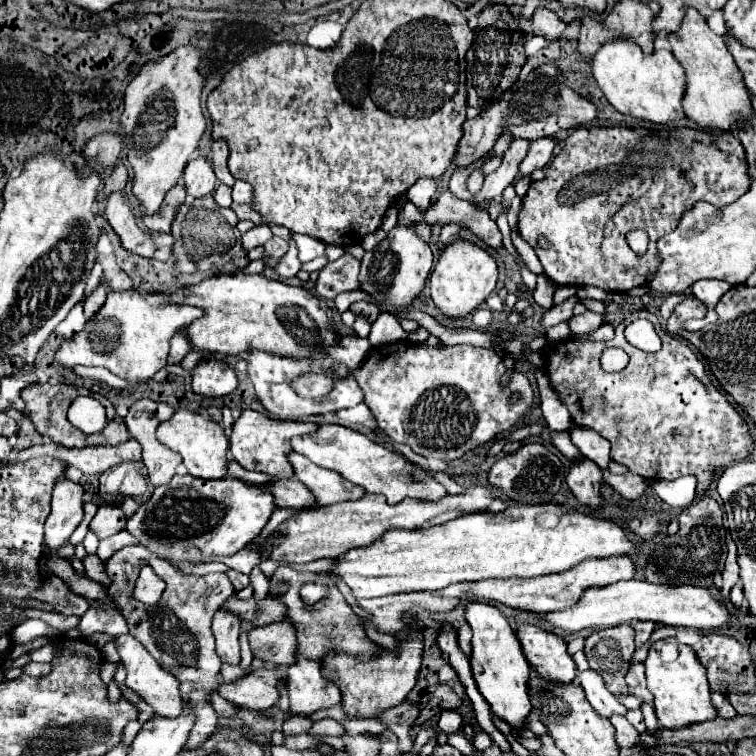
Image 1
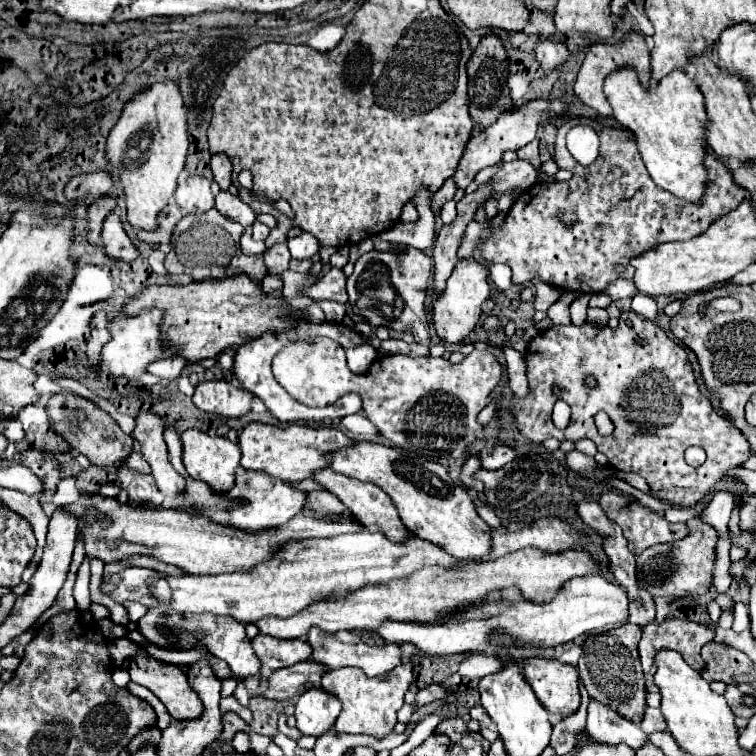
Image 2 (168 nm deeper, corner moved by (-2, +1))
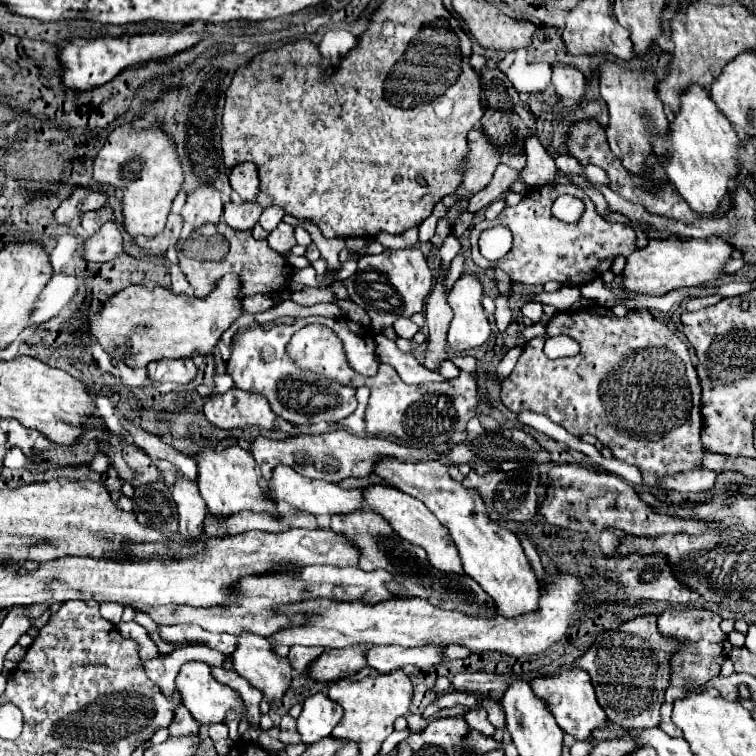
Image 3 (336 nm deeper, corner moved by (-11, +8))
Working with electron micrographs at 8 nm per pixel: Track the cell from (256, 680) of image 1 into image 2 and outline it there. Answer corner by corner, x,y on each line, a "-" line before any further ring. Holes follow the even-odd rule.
313,660
275,670
271,674
269,688
265,690
263,696
273,700
289,700
307,692
309,688
321,688
321,676
325,672
327,670
323,670
323,666
319,666

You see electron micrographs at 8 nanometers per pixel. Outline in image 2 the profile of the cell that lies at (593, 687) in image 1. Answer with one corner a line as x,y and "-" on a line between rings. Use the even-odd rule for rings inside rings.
591,700
587,712
589,714
587,714
585,738
589,742
599,742
609,746
627,744
633,750
639,750
639,746
647,742
647,734
637,724
625,720
609,706
599,704
597,700

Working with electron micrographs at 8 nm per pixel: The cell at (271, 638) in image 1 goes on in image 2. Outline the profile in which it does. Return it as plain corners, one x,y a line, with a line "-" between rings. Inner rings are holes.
259,634
251,640
257,658
263,664
263,672
275,672
279,668
293,666
297,662
311,658
311,646
301,640
277,640
271,636

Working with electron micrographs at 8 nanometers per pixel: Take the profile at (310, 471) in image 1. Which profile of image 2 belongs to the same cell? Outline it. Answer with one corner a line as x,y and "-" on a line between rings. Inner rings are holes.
331,468
317,472
315,482
323,484
325,490
333,492
353,512
353,516
359,518
359,522
363,522
363,526
367,526
369,532
383,532
383,534
387,534
387,538
391,538
395,542
403,542
403,538
407,538
407,528
403,526
403,522
401,522
401,518
395,510
395,504
375,484
367,484
367,482
361,482
361,480
355,480
355,478
347,478
343,474
333,472

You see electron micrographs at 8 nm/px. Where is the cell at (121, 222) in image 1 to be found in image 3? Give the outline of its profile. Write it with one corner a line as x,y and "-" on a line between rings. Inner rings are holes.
108,221
102,225
100,231
96,231
90,239
86,239
84,243
84,257
86,261
110,261
114,257
118,257
124,249
124,243
122,243
122,233
116,225
116,221

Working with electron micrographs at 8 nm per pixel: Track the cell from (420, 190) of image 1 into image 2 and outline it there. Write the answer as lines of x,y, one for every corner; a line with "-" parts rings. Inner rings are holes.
419,190
413,197
416,209
419,210
419,220
417,222
399,222
395,232
381,232
379,238
387,242
399,242
405,246
413,246
417,250
427,250
435,242
436,218
431,212
431,198
427,190

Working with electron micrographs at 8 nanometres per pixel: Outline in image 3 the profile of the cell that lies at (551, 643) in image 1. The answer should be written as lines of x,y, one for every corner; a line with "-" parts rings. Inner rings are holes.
564,667
554,675
534,677
530,681
530,687
534,689
534,693
540,699
544,699
548,703
548,709
556,717
556,723
576,739
588,739
588,735
592,735
592,729
602,727
606,723
606,713
598,705
596,695
594,695
594,687
590,683
590,675
584,669

